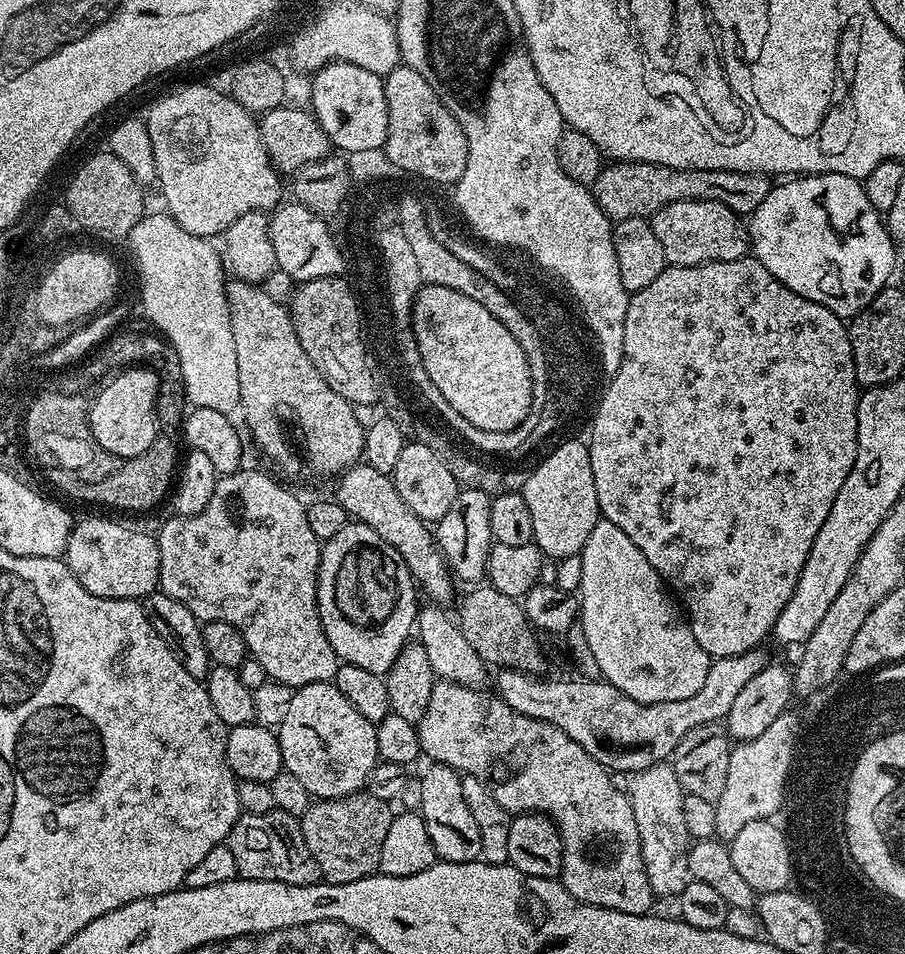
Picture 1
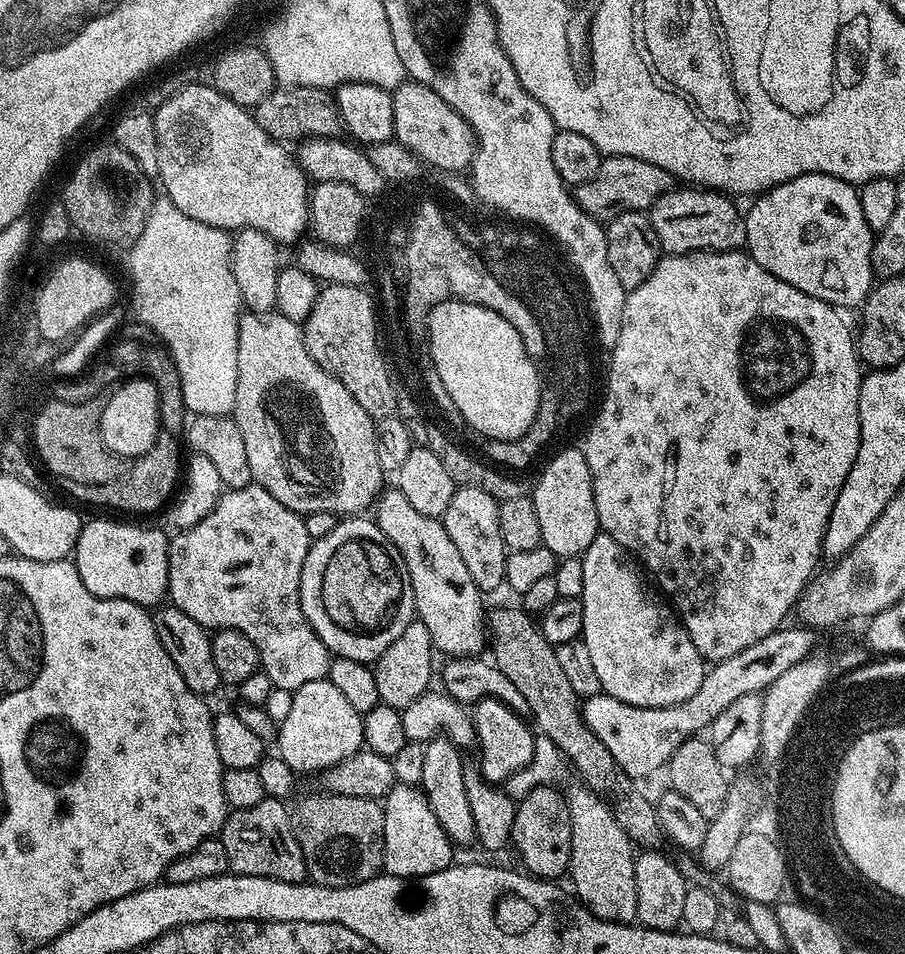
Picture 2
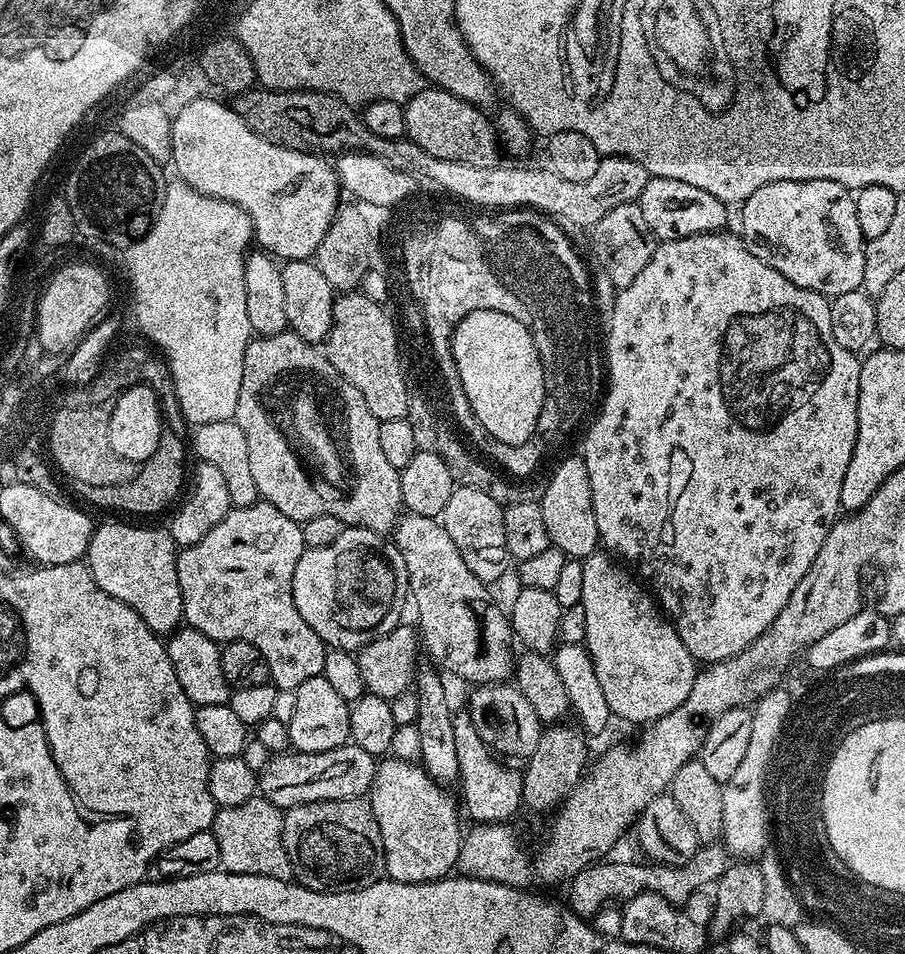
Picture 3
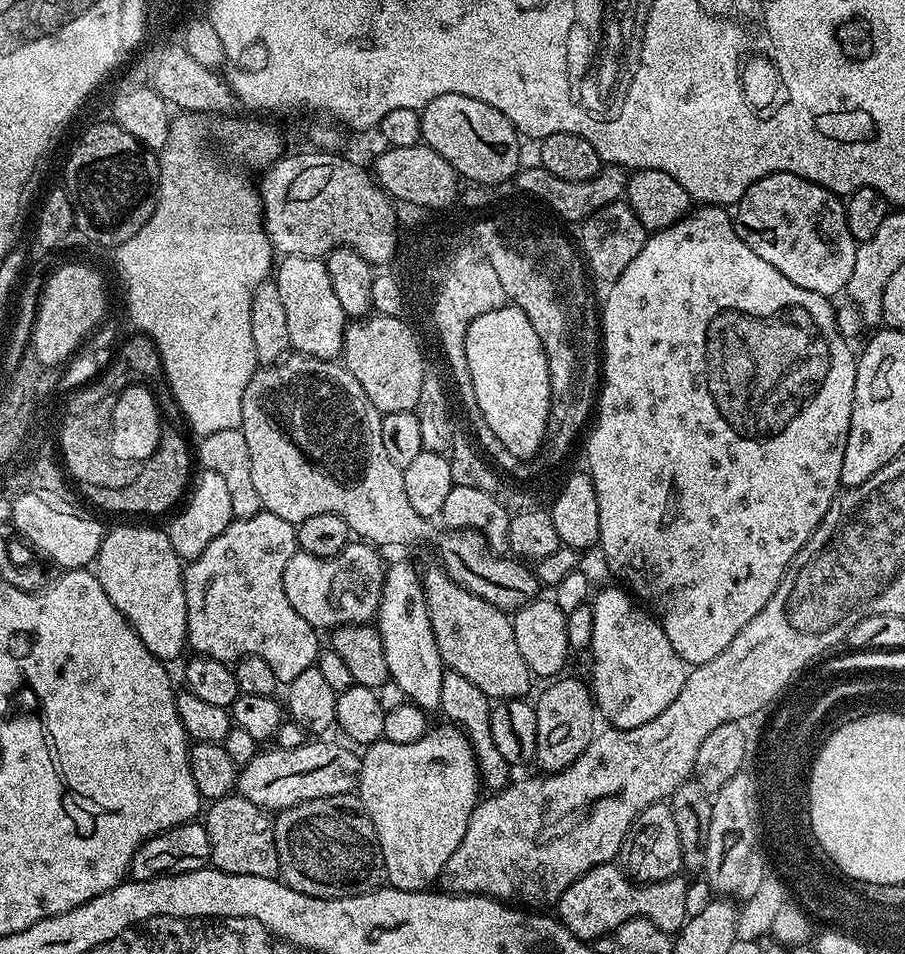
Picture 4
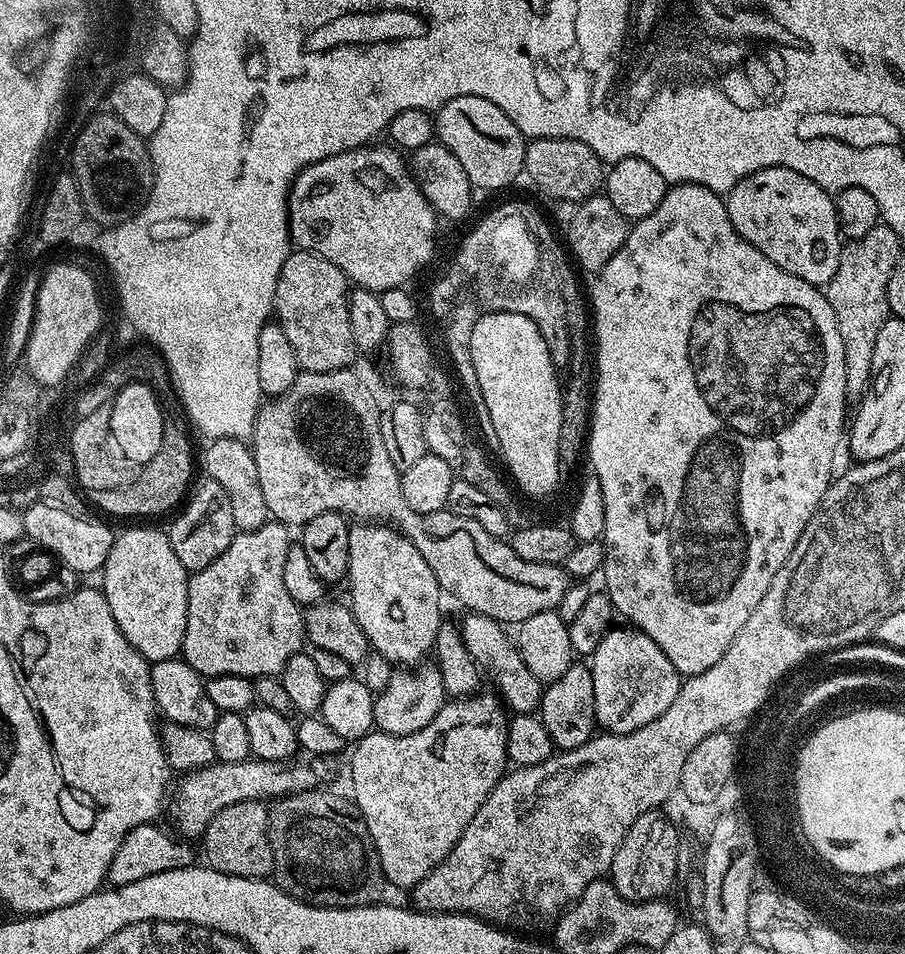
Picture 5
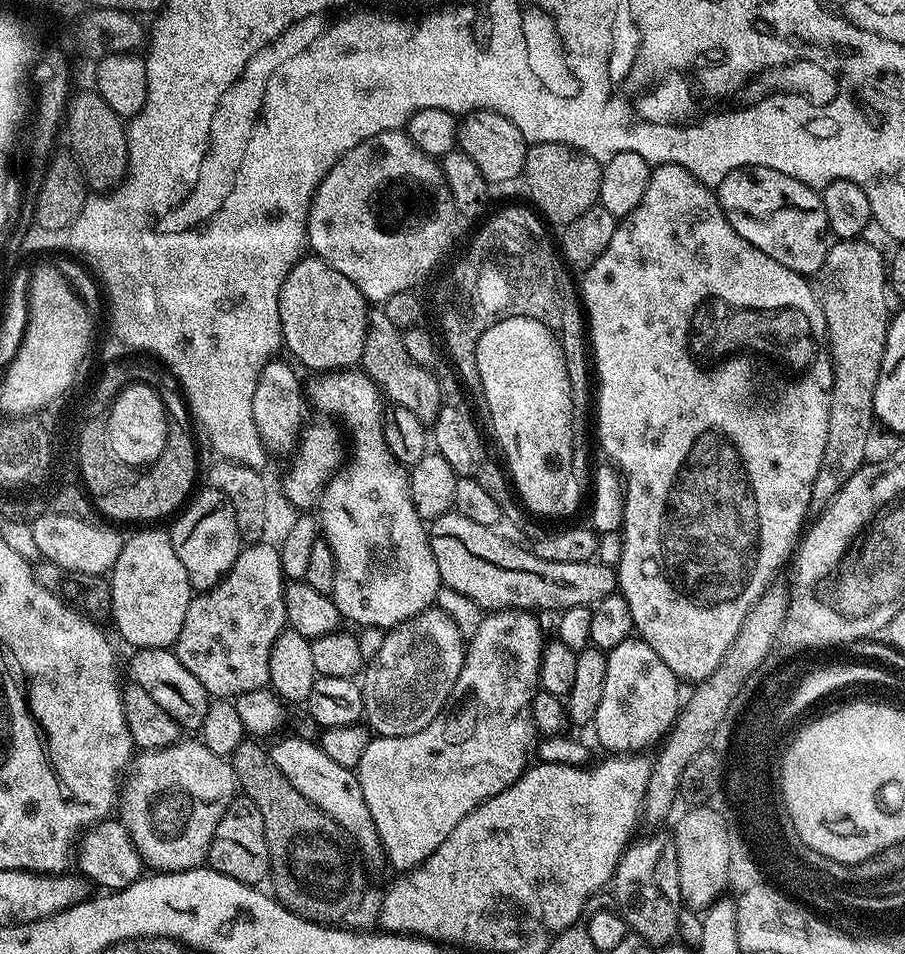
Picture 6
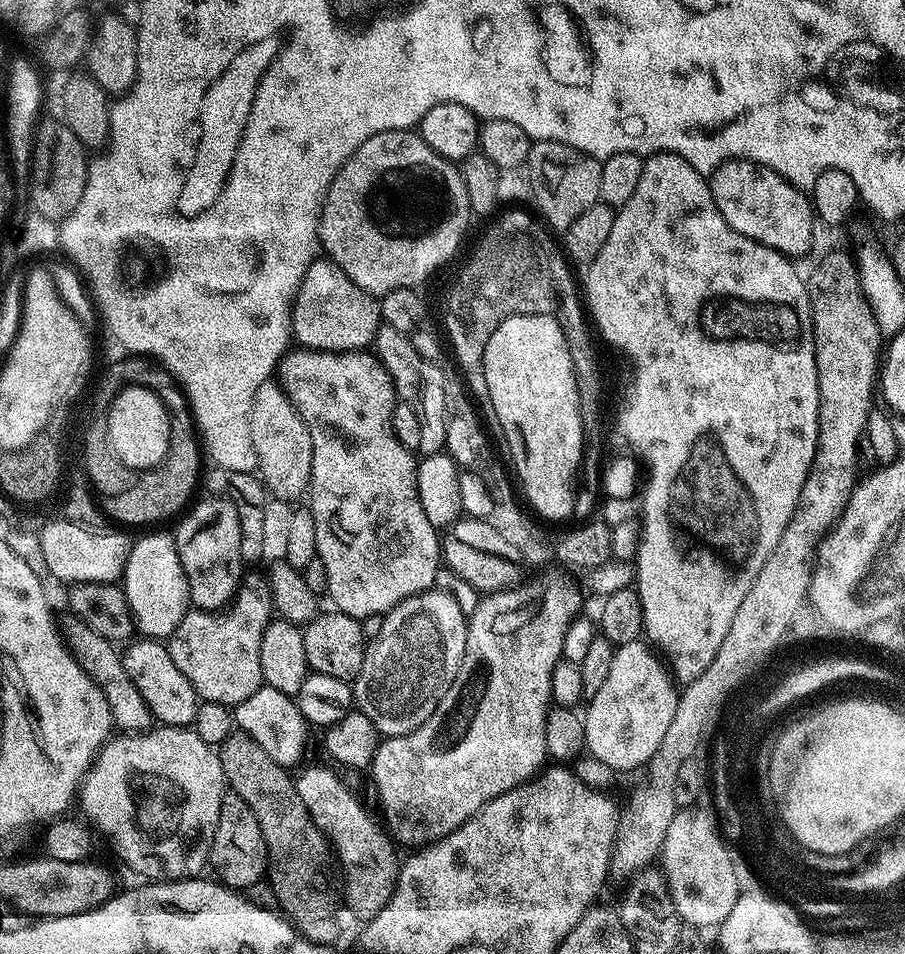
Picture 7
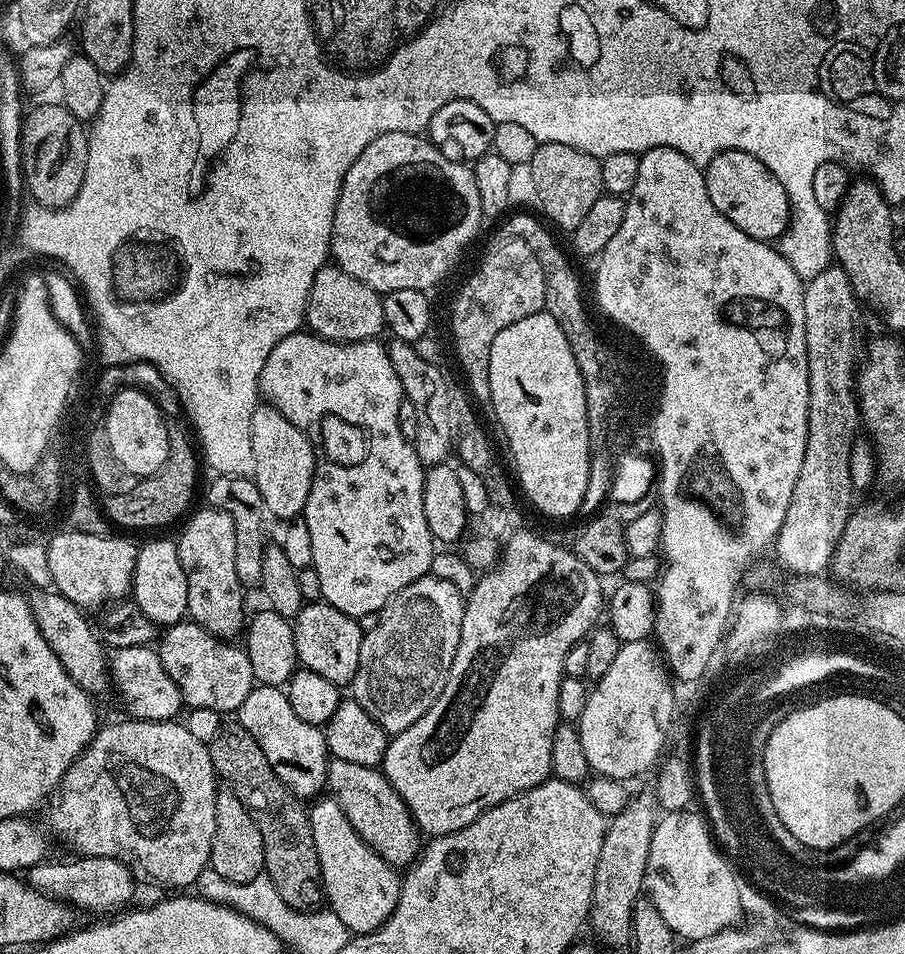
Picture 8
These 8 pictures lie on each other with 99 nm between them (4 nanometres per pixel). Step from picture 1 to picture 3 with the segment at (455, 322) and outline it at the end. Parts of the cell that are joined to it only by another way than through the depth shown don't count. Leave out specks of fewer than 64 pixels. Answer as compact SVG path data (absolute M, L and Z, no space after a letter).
M475 310L455 323L452 336L451 363L458 370L462 389L474 410L474 415L485 430L500 443L526 443L538 426L539 412L542 410L544 388L543 372L539 362L538 350L531 330L515 318L500 314L495 310Z

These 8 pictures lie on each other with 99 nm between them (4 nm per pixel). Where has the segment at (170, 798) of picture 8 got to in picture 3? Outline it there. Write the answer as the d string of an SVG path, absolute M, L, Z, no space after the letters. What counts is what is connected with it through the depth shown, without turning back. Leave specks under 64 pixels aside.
M351 742L321 752L289 750L273 755L267 766L258 773L258 792L281 810L306 802L359 800L371 793L377 763L377 757L366 754L362 746Z

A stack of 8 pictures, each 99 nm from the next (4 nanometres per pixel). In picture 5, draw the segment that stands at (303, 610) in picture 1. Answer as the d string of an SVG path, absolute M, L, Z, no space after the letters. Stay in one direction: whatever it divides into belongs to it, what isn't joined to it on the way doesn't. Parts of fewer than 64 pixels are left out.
M269 522L249 532L237 531L230 546L226 546L210 566L189 575L182 659L201 676L234 674L250 681L260 676L279 677L286 662L305 647L304 613L301 605L290 598L286 582L282 582L282 566L290 547L288 532L289 529L279 522Z

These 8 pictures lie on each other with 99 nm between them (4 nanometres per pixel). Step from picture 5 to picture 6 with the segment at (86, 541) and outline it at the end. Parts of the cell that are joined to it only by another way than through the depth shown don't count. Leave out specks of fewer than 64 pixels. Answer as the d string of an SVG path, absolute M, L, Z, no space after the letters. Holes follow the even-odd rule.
M41 511L37 520L31 521L34 530L34 542L38 545L40 556L43 559L53 560L57 569L65 572L80 572L104 576L111 573L114 562L118 562L118 554L122 554L125 537L120 536L119 527L109 526L104 522L90 523L81 517L69 515L67 511ZM104 523L104 524L101 524ZM112 527L112 528L107 528Z

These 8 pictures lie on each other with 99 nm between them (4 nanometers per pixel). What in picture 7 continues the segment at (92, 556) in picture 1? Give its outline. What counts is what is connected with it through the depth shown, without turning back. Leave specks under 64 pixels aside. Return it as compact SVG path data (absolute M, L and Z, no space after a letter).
M152 530L149 536L144 536L139 541L133 543L128 561L124 567L124 575L122 577L122 587L124 589L125 602L131 612L132 623L135 631L141 637L151 638L153 640L163 641L171 636L172 632L178 626L178 622L182 622L182 618L190 611L190 601L188 598L188 583L186 582L186 574L182 570L182 562L176 553L176 542L171 535L168 536L164 532L156 532L160 530Z

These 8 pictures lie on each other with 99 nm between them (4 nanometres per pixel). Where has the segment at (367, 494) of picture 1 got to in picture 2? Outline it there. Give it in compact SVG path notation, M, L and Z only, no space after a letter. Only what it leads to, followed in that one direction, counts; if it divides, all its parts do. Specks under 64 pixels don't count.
M395 486L385 487L384 491L376 497L374 519L382 534L386 534L386 538L390 538L398 554L402 554L404 565L410 574L410 586L414 590L416 616L424 623L426 630L430 630L433 649L437 653L445 652L445 657L448 658L479 657L483 653L480 651L483 648L485 651L486 648L485 597L480 588L474 586L470 578L470 570L466 570L466 565L462 563L462 554L458 554L450 534L446 534L443 519L414 510L414 506L410 506L410 502L406 499L406 494L402 494Z

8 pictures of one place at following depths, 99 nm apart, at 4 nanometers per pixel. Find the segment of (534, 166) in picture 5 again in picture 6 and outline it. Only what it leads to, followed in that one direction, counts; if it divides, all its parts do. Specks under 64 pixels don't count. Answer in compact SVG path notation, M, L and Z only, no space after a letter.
M534 144L529 147L522 173L522 184L528 187L528 196L532 199L531 207L549 225L563 226L574 222L578 214L586 214L586 210L597 207L600 198L601 161L595 160L581 148L571 148L565 144Z

